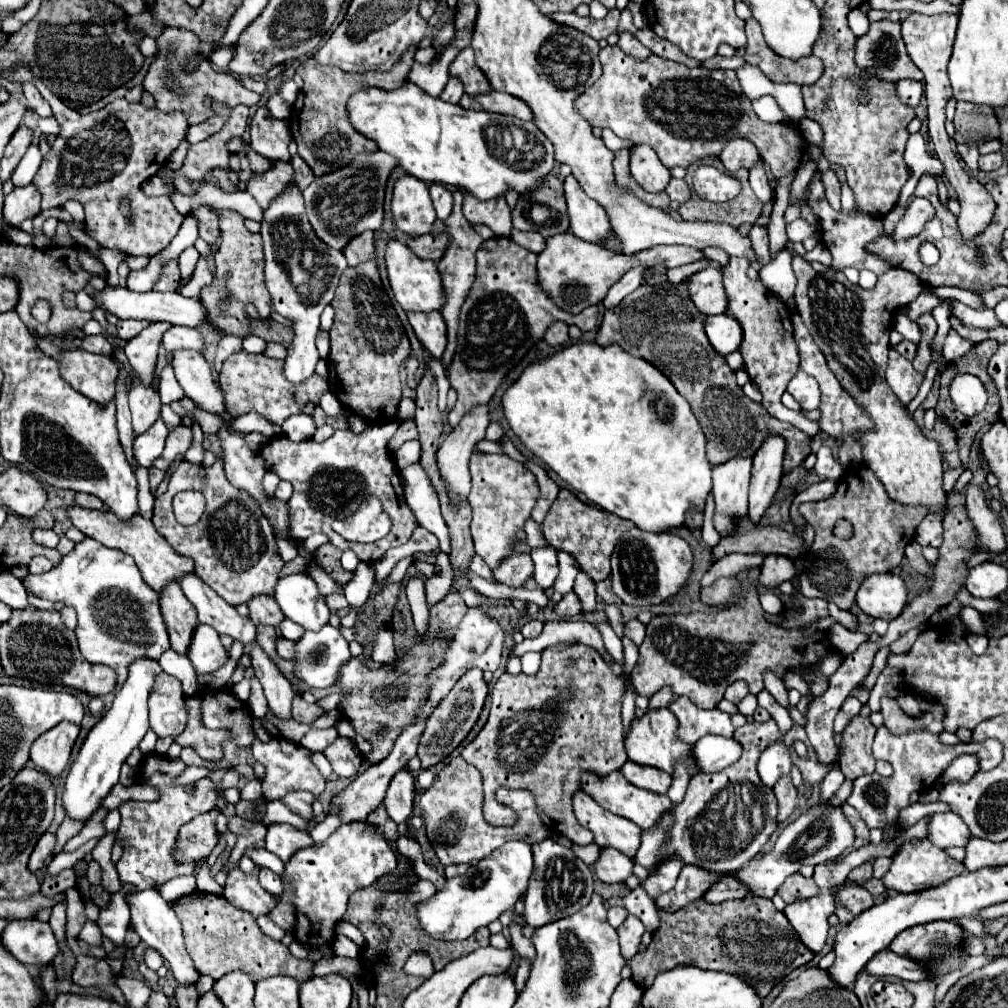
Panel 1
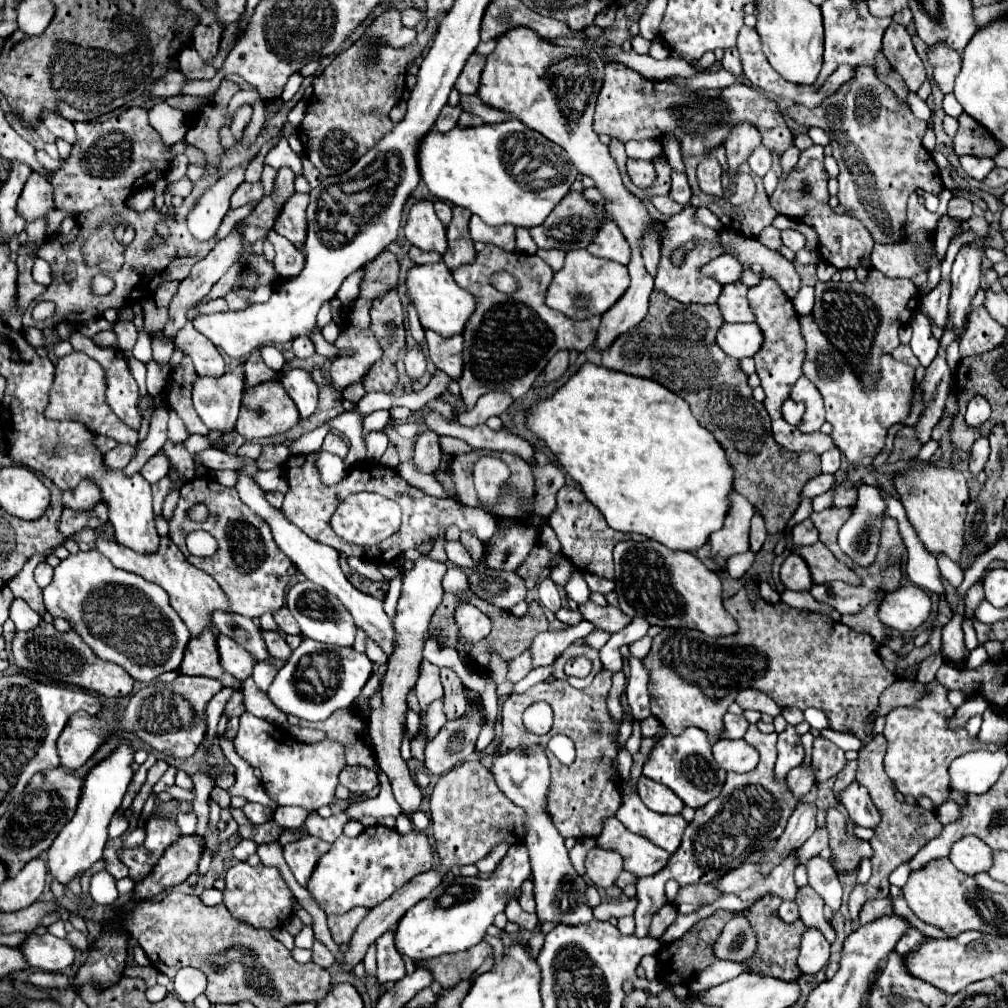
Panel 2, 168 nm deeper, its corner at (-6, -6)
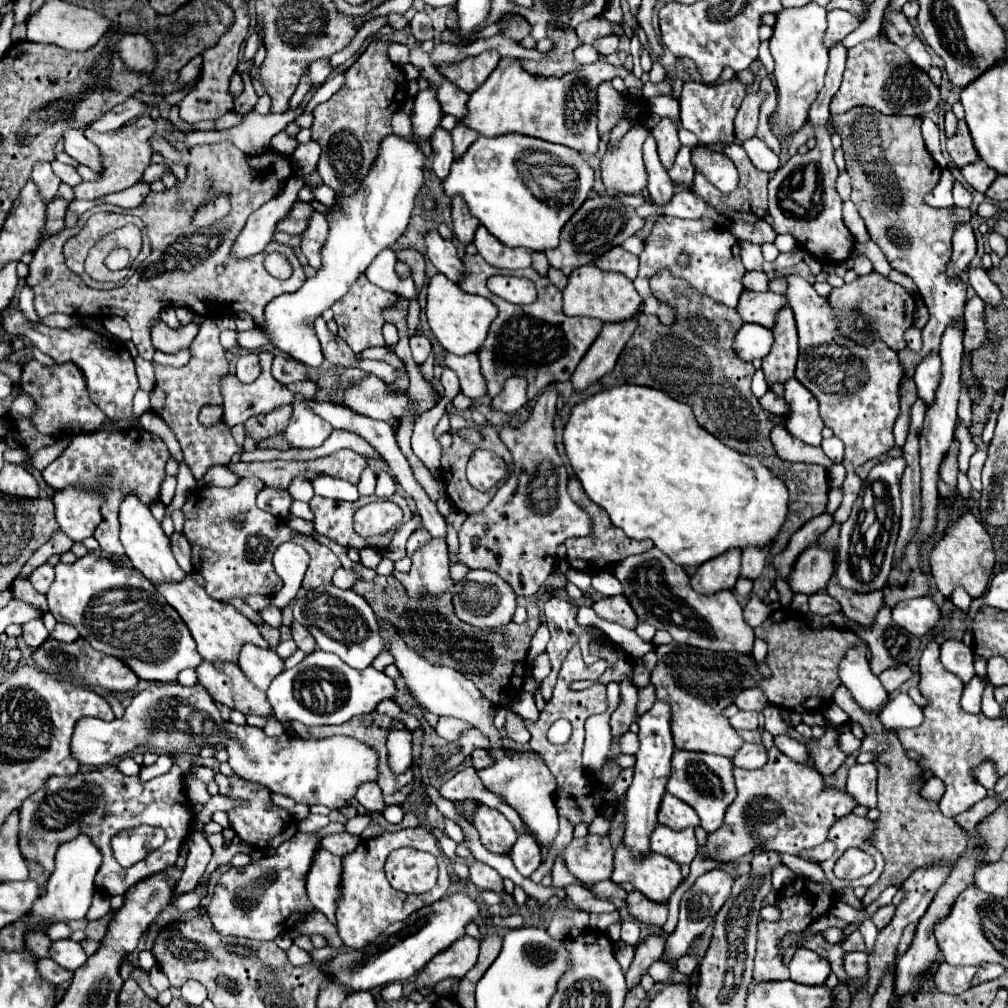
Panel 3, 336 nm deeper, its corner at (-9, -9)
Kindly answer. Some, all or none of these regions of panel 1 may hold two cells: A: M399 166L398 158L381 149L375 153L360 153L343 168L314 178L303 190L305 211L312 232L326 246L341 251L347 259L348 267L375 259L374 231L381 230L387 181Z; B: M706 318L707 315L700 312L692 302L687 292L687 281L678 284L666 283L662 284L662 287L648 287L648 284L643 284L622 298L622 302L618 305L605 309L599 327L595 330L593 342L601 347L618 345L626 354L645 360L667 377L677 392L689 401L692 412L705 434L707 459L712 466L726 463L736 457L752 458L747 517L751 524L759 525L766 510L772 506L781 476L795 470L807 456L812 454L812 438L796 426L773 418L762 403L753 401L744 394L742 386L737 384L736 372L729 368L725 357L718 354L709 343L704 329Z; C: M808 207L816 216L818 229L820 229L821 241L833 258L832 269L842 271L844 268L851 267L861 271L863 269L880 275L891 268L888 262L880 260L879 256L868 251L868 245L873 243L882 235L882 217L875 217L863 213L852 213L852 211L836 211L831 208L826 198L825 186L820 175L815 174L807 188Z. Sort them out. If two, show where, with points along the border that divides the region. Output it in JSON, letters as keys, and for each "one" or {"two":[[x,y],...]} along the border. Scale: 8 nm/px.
{"A":{"two":[[373,231],[366,230],[357,235],[345,246],[343,252]]},"B":{"two":[[752,459],[752,456],[769,435],[778,435],[784,441],[781,465],[783,474]]},"C":"one"}

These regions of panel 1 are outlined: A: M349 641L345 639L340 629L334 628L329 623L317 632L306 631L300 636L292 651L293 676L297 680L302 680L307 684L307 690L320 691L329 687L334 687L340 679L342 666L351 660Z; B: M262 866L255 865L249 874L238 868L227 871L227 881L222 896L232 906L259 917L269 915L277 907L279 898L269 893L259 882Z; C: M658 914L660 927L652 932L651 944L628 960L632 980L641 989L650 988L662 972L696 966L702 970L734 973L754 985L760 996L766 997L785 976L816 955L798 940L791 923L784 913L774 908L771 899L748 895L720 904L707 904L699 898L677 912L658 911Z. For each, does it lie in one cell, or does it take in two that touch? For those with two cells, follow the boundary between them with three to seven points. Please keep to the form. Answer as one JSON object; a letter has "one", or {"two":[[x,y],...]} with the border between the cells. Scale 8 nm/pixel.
{"A":"one","B":"one","C":"one"}

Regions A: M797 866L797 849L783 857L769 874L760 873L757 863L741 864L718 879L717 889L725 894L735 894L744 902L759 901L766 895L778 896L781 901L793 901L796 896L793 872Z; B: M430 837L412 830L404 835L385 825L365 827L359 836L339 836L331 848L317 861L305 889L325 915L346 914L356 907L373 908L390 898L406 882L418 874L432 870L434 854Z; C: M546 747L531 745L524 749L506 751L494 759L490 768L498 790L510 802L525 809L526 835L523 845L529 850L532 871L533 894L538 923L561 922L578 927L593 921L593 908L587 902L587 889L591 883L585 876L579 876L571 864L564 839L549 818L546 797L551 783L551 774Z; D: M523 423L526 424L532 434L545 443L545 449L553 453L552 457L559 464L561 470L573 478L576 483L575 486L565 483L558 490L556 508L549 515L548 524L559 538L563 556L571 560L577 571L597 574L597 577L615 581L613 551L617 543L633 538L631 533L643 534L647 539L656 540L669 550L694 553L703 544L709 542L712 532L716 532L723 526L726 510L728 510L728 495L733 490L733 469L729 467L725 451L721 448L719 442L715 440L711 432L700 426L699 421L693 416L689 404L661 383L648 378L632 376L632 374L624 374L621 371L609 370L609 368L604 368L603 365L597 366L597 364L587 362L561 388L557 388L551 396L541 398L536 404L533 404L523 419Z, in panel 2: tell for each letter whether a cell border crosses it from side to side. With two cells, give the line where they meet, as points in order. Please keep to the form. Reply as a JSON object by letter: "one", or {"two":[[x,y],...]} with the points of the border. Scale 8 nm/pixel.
{"A":"one","B":"one","C":"one","D":{"two":[[575,485],[600,511],[609,526],[618,531],[630,533]]}}

